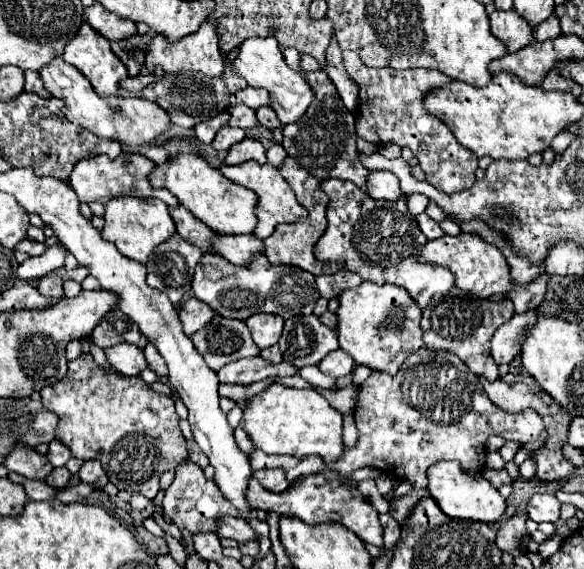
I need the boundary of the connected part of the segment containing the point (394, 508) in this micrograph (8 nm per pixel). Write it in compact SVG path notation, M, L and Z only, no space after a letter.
M413 487L413 489L411 489L409 493L405 493L403 497L391 501L389 513L391 513L399 523L403 523L405 517L407 517L407 513L409 513L409 509L411 509L411 505L415 505L415 501L419 501L419 497L425 497L425 495L429 495L425 489L415 489L415 487Z

